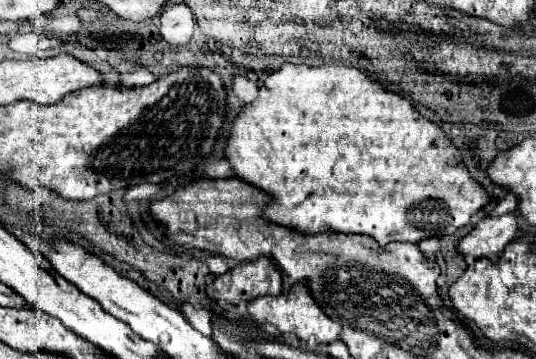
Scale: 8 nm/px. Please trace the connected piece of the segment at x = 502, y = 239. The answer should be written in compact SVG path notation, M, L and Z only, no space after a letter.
M504 214L498 218L482 218L474 226L474 230L464 236L458 244L458 252L462 256L472 256L472 258L490 258L496 260L502 250L506 248L508 242L516 238L516 216L514 214Z

